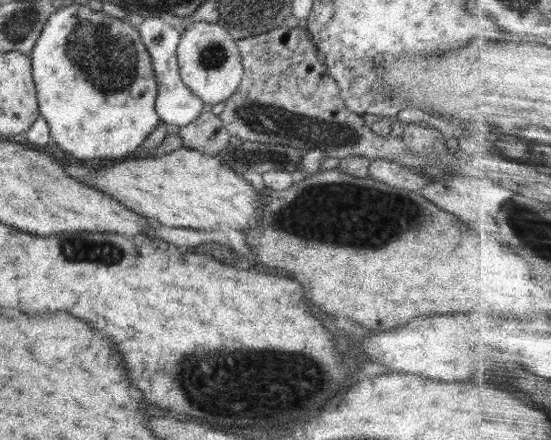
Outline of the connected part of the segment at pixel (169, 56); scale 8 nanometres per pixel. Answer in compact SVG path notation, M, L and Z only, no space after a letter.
M144 18L137 27L141 40L151 57L151 64L158 86L158 96L155 99L155 110L165 124L182 126L192 123L201 113L204 103L181 80L177 64L177 47L181 34L160 18Z

